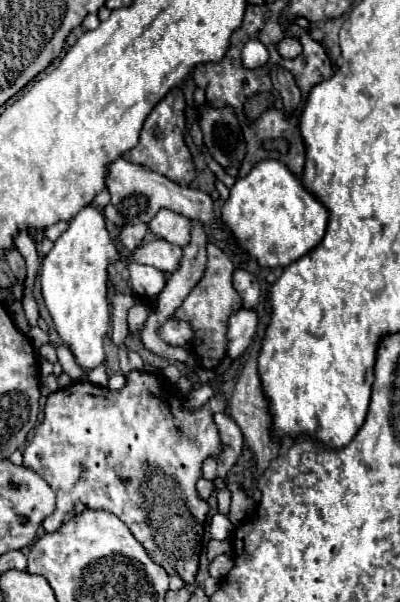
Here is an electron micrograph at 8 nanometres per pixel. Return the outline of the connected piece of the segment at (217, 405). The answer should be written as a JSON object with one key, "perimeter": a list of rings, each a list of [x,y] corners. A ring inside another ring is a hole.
{"perimeter":[[[131,372],[121,392],[83,382],[53,392],[45,404],[43,424],[37,426],[33,440],[23,452],[23,466],[43,476],[49,488],[57,494],[55,512],[43,520],[43,528],[55,532],[65,520],[69,520],[69,516],[73,516],[73,504],[77,500],[87,508],[113,512],[129,526],[155,564],[161,564],[169,574],[179,574],[191,584],[199,566],[199,542],[209,512],[207,502],[197,496],[195,482],[201,478],[201,462],[207,456],[217,456],[221,452],[219,434],[211,422],[211,414],[221,412],[223,408],[223,396],[213,396],[195,416],[185,414],[175,386],[171,386],[161,374],[149,372]],[[121,476],[127,476],[131,484],[121,484]]]}

